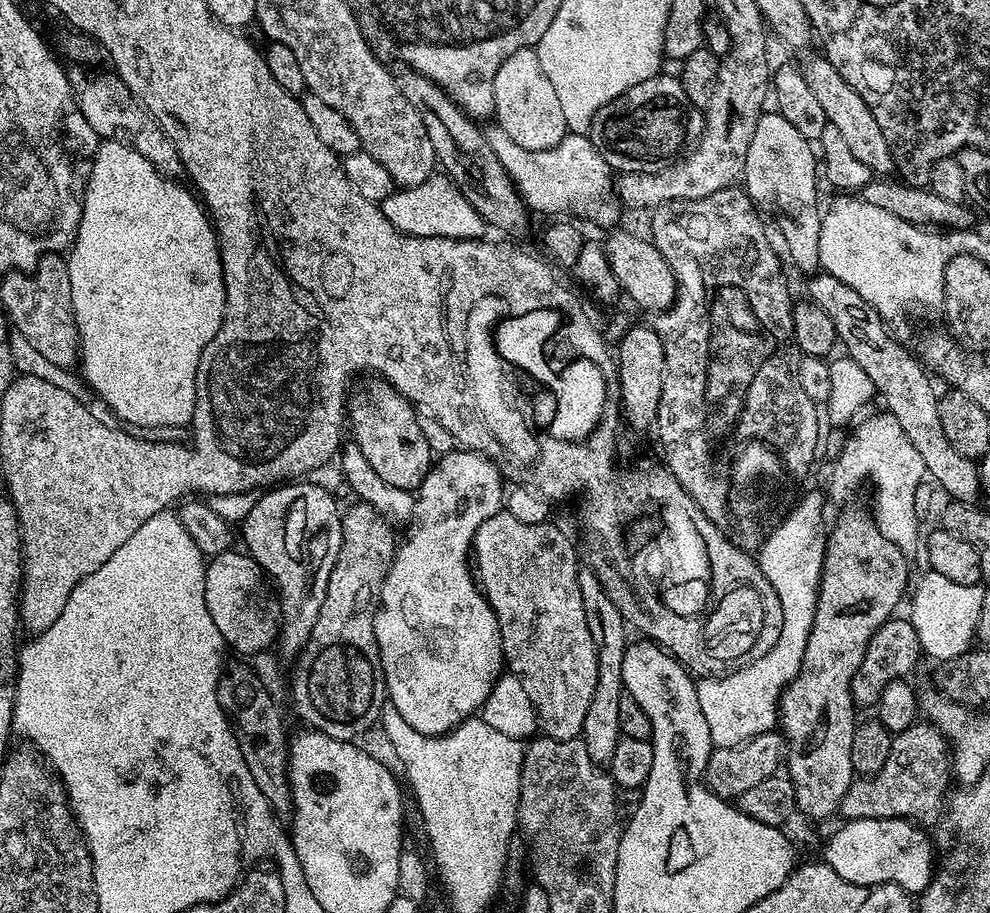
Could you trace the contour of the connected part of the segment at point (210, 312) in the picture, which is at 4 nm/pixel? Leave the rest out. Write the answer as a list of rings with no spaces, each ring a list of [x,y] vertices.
[[[105,140],[97,147],[96,155],[90,164],[90,171],[86,176],[86,183],[84,185],[84,205],[82,206],[82,218],[78,226],[78,234],[76,241],[73,242],[70,251],[67,253],[66,259],[68,262],[68,269],[70,270],[70,282],[74,286],[72,294],[72,309],[76,315],[76,325],[80,331],[80,355],[82,357],[83,381],[98,397],[98,400],[105,404],[108,408],[113,408],[117,416],[125,420],[122,421],[128,426],[184,426],[191,425],[192,415],[194,414],[194,406],[196,405],[196,371],[198,370],[198,362],[202,350],[206,350],[206,346],[214,338],[214,334],[218,334],[218,330],[222,326],[222,318],[224,317],[224,307],[226,306],[226,290],[224,289],[224,271],[222,270],[222,262],[220,261],[220,246],[216,239],[216,230],[210,219],[209,213],[202,207],[201,201],[187,187],[176,184],[175,179],[165,178],[161,176],[160,172],[154,166],[150,166],[150,162],[146,162],[146,158],[142,158],[142,154],[132,151],[131,144],[123,144],[117,140]]]

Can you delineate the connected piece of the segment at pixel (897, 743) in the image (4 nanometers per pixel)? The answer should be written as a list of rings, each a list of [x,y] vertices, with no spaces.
[[[913,722],[905,732],[897,732],[892,738],[890,758],[886,758],[886,766],[873,776],[853,779],[850,790],[840,803],[839,815],[845,821],[850,820],[910,820],[917,826],[935,826],[944,814],[946,801],[950,795],[949,782],[953,779],[952,761],[949,743],[943,733],[931,722]]]

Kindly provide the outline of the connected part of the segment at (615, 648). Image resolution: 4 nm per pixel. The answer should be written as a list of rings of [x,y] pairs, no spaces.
[[[581,567],[578,586],[582,590],[586,626],[590,626],[590,638],[594,638],[594,650],[598,654],[598,683],[594,686],[594,698],[590,698],[590,710],[586,710],[582,739],[590,758],[594,758],[596,764],[608,766],[614,758],[614,746],[618,746],[621,738],[618,702],[626,695],[622,682],[622,658],[630,643],[629,637],[627,638],[630,628],[588,567]]]

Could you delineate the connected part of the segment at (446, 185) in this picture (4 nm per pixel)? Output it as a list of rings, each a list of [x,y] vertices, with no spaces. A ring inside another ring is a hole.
[[[434,174],[426,182],[413,188],[396,190],[378,204],[380,213],[406,236],[479,240],[485,235],[486,225],[478,211],[444,174]]]

